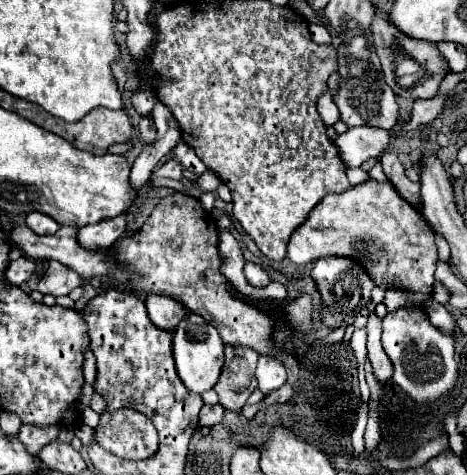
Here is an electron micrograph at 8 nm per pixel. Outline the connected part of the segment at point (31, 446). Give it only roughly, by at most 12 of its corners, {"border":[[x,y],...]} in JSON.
{"border":[[20,427],[20,441],[32,455],[54,441],[60,427]]}

